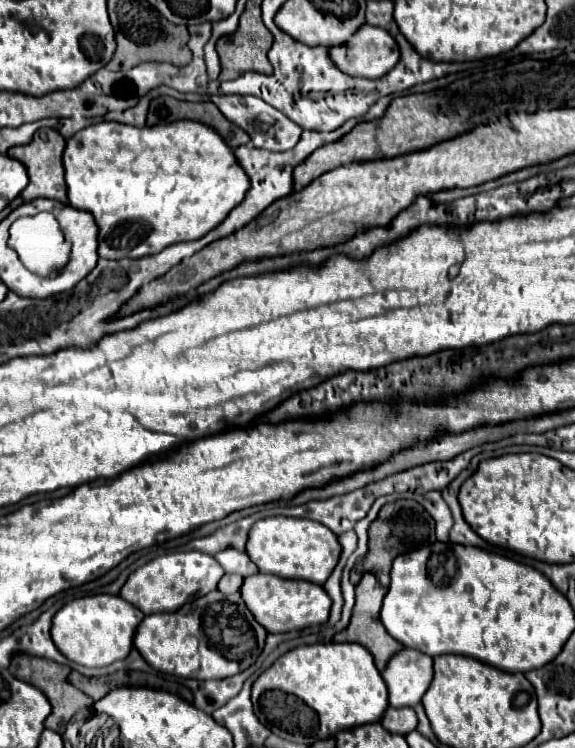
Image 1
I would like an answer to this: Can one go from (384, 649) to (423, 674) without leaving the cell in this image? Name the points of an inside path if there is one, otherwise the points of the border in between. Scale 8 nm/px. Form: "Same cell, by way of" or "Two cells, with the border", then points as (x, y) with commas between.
Two cells, with the border (380, 671), (383, 671), (392, 657), (396, 653), (400, 653), (404, 647)

